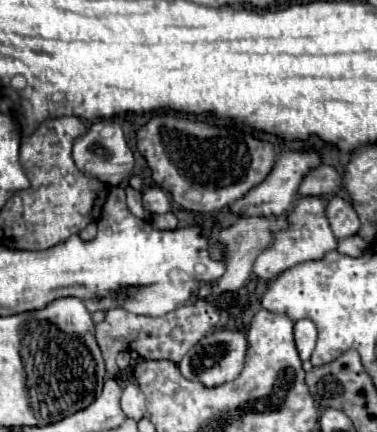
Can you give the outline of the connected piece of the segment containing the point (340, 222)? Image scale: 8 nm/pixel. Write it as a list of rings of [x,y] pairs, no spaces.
[[[333,196],[331,202],[327,204],[327,218],[329,218],[329,224],[333,228],[333,234],[339,240],[355,236],[361,228],[361,220],[359,220],[357,212],[353,210],[351,202],[347,202],[341,196]]]

